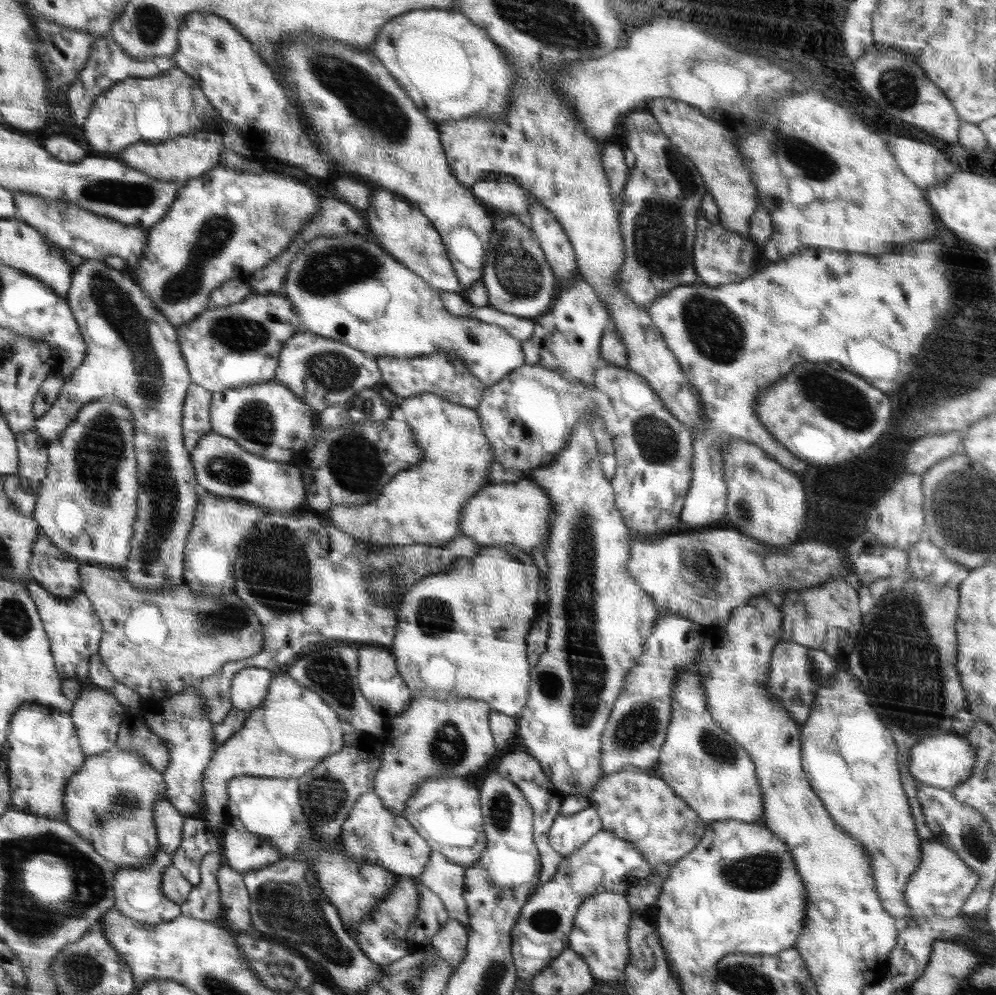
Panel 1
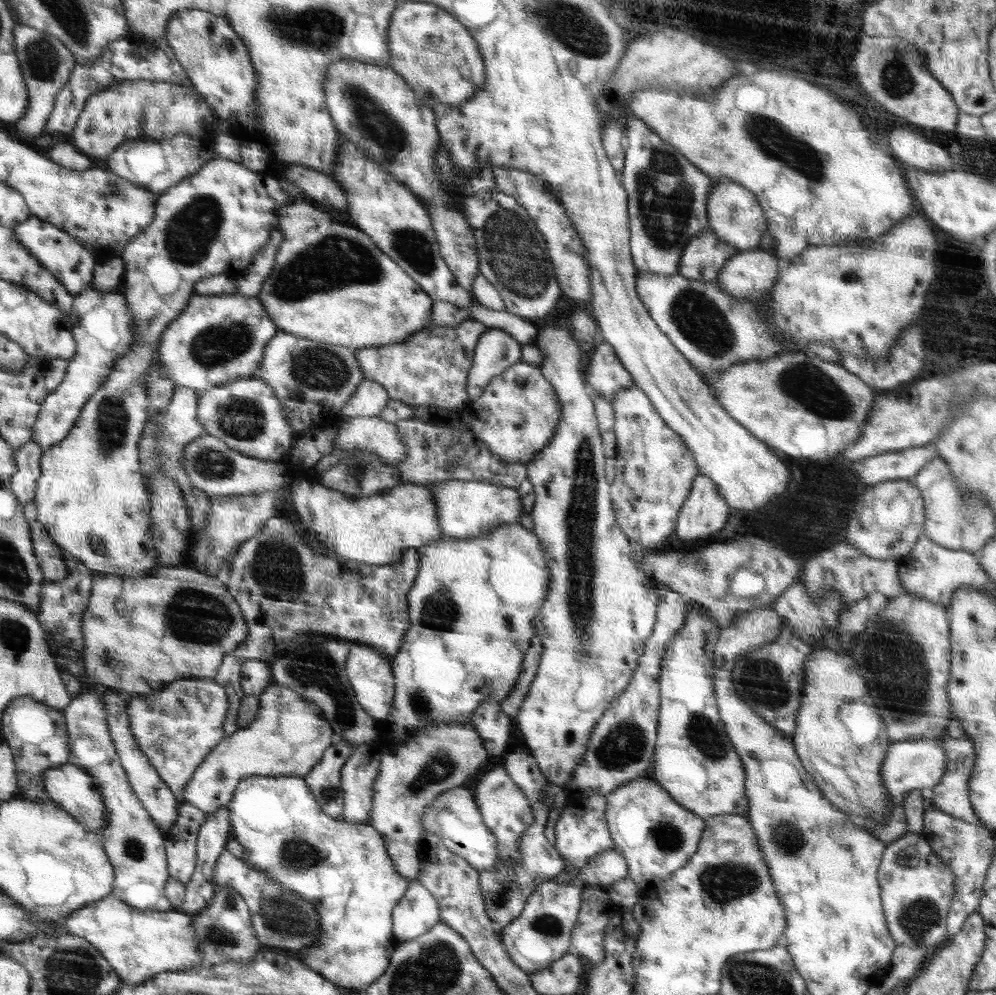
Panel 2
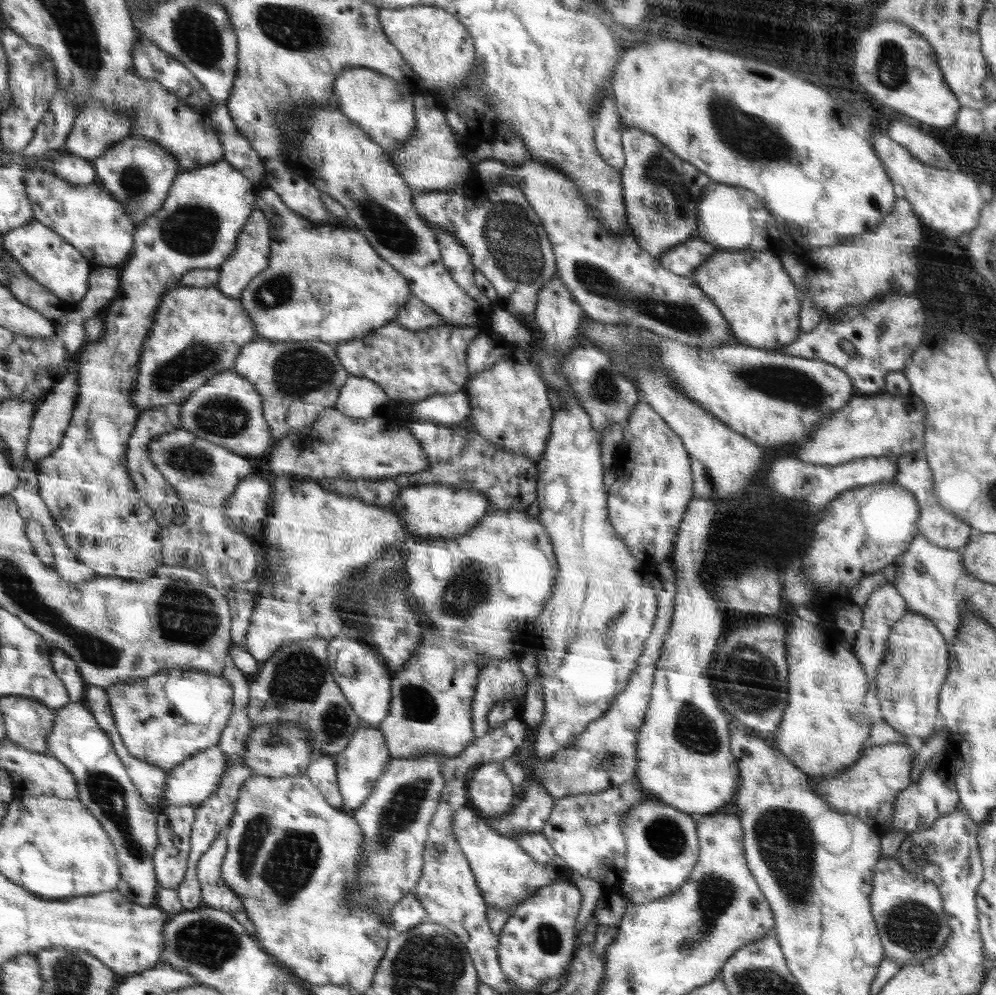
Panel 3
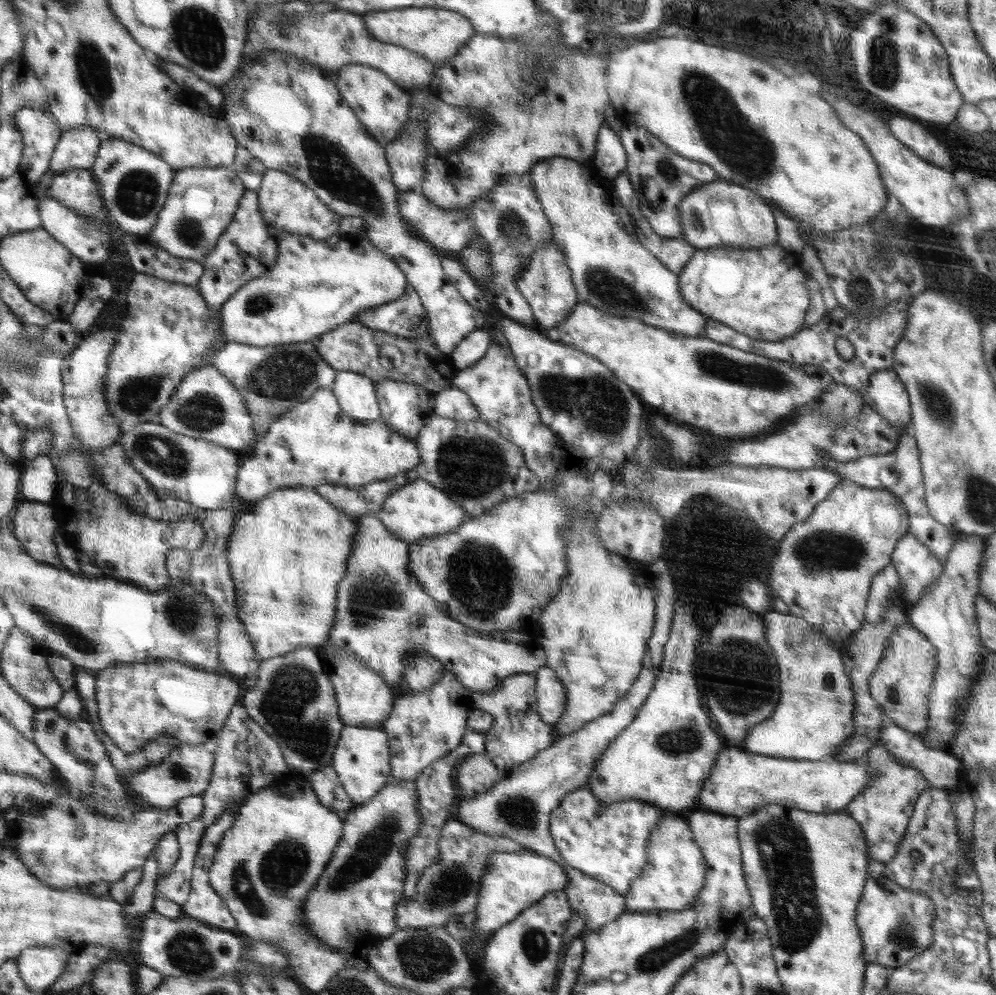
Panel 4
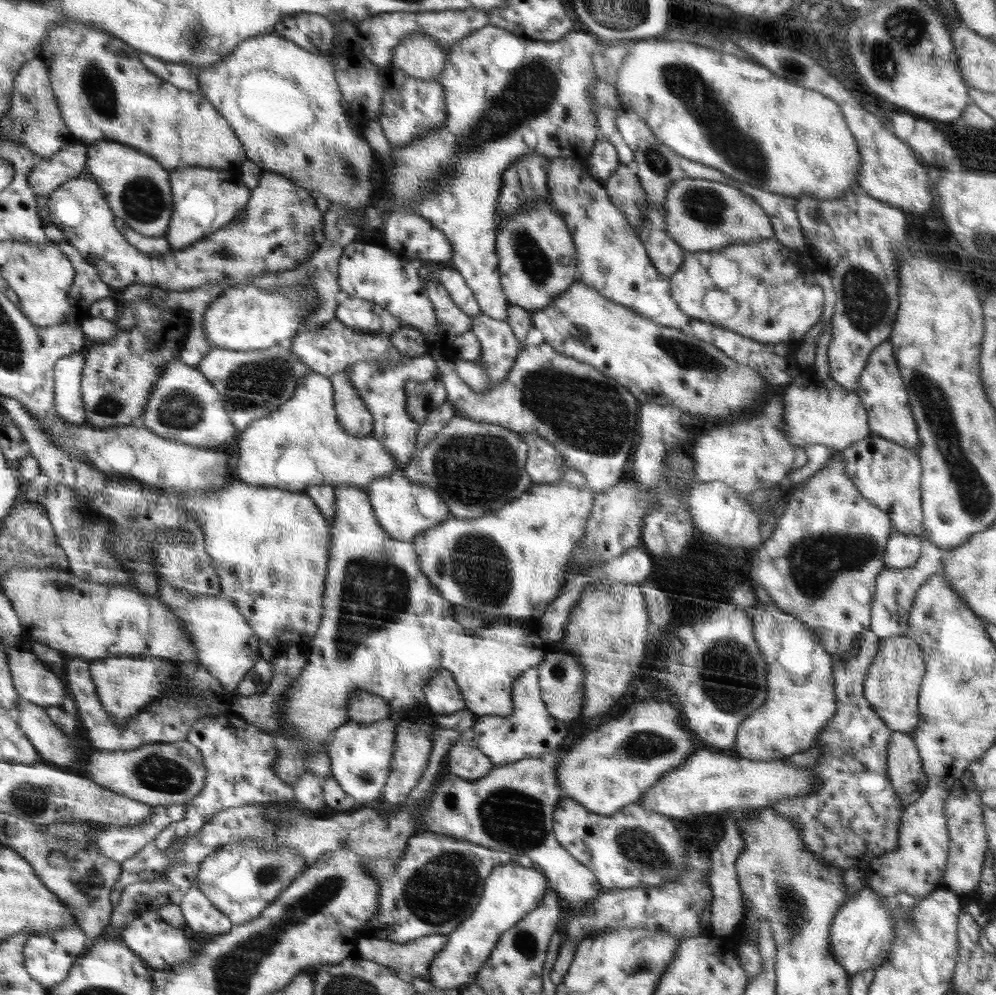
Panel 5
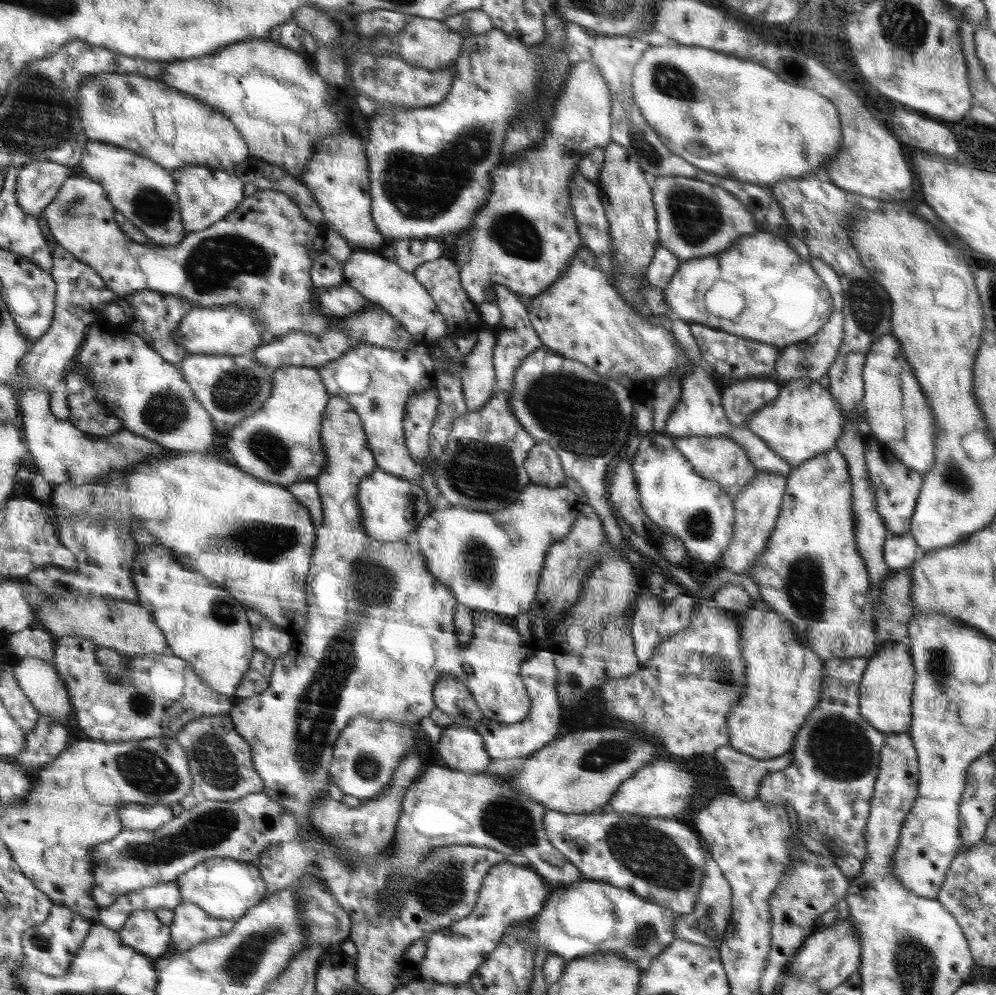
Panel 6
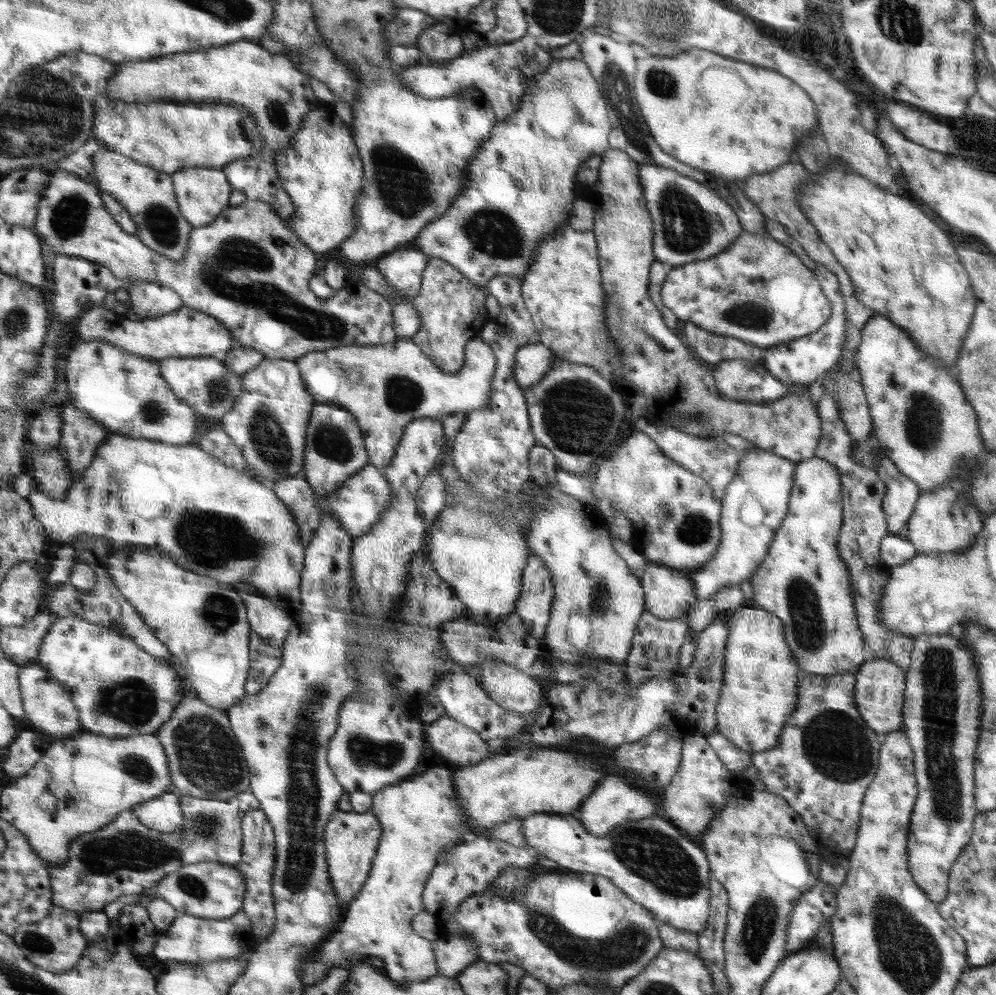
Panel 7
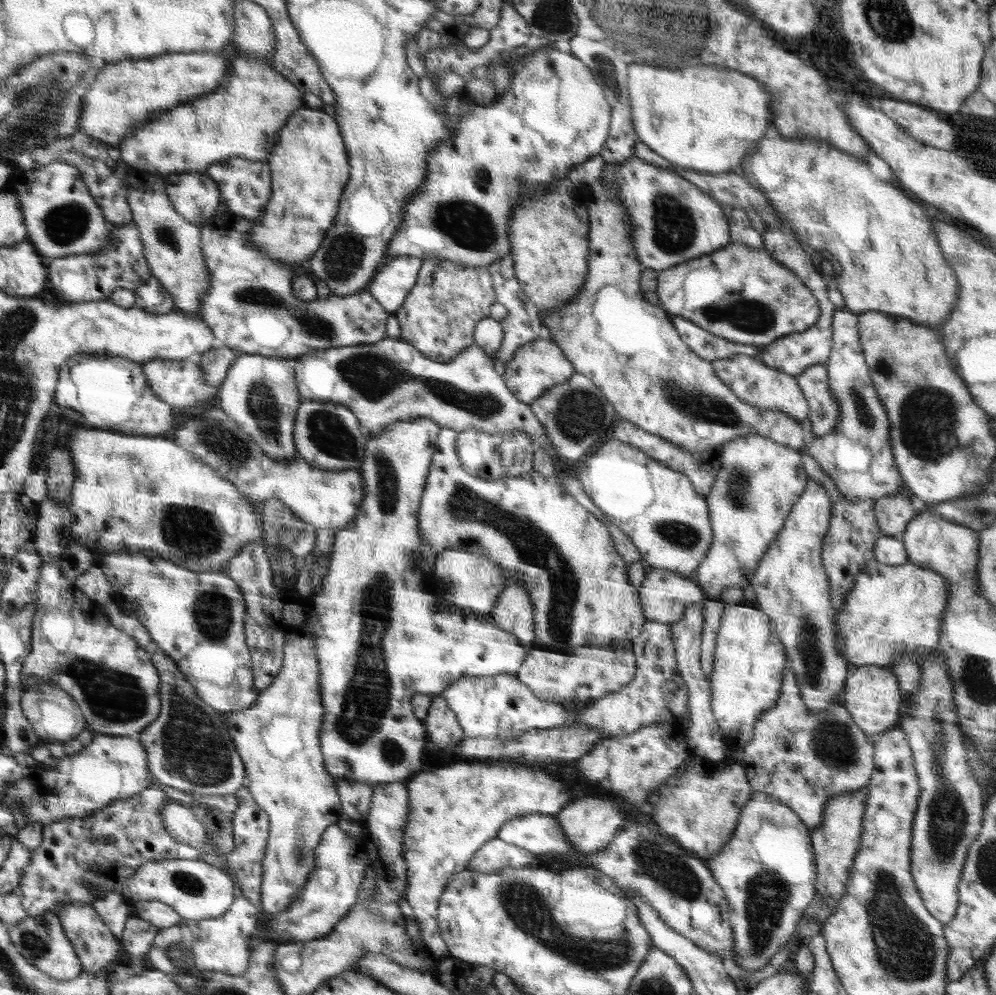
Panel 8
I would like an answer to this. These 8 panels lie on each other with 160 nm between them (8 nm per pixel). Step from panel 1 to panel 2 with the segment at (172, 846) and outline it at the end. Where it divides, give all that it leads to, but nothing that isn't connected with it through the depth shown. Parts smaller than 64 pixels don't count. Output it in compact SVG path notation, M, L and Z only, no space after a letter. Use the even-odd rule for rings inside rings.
M103 693L104 701L106 701L107 712L109 714L109 726L111 728L111 737L114 740L116 753L119 754L119 759L127 774L128 781L135 795L139 797L143 807L151 813L152 820L162 830L164 837L172 827L175 826L179 816L179 805L181 801L171 792L167 782L159 776L158 770L150 763L148 754L140 751L140 744L136 741L136 736L131 728L131 716L127 708L127 701L116 693Z

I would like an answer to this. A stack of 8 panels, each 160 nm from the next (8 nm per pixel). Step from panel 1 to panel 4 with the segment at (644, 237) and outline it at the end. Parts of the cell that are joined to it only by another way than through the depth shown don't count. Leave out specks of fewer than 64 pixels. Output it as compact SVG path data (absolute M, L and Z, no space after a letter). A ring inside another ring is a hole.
M626 124L620 136L628 155L627 166L624 170L634 187L634 192L641 199L643 217L647 223L650 223L652 232L656 232L658 236L681 239L684 226L680 220L679 202L691 193L694 187L716 180L718 174L708 164L676 154L667 144L640 125Z

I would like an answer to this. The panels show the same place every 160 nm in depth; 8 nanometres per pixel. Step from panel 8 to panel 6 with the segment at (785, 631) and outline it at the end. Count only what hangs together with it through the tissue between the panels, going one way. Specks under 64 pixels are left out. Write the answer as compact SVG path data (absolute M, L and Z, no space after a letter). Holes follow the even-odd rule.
M835 448L805 460L786 477L780 515L767 542L767 547L751 567L770 570L780 576L782 586L760 588L760 596L768 606L787 618L792 624L797 640L816 653L822 661L836 658L866 658L874 654L879 642L874 630L873 595L869 574L863 556L860 556L855 539L852 485L847 460Z

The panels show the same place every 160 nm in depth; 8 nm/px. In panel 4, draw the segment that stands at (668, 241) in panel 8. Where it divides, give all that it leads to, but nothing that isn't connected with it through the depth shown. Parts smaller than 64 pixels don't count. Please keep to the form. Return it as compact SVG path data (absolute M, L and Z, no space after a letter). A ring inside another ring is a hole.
M716 180L716 182L694 187L693 191L679 202L679 215L684 226L681 240L692 245L696 250L719 250L725 247L762 248L777 244L777 224L772 209L763 197L748 188L726 180Z

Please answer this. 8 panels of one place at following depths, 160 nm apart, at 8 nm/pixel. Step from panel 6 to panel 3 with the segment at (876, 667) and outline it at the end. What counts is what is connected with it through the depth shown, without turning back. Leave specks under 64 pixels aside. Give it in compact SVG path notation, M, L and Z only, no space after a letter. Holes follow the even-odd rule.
M909 610L893 624L887 646L877 668L877 698L882 716L902 736L928 739L940 723L939 692L951 664L948 640L934 621L919 612Z

